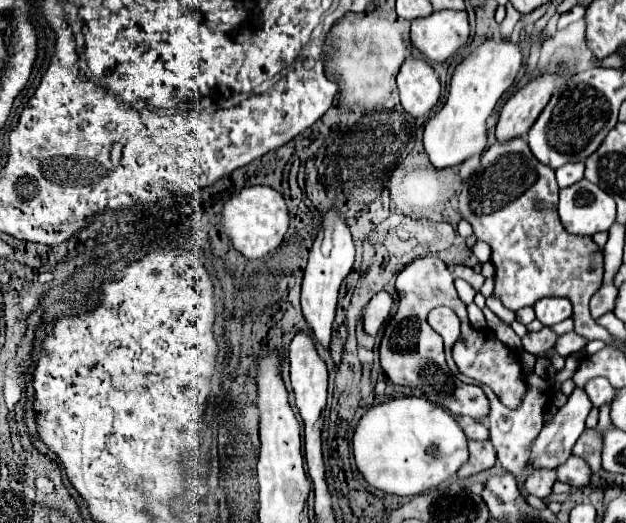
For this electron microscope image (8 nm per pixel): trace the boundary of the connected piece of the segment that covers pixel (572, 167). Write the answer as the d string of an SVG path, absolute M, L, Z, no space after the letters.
M569 163L565 167L559 167L557 169L557 183L559 187L569 187L577 181L583 179L583 163Z

